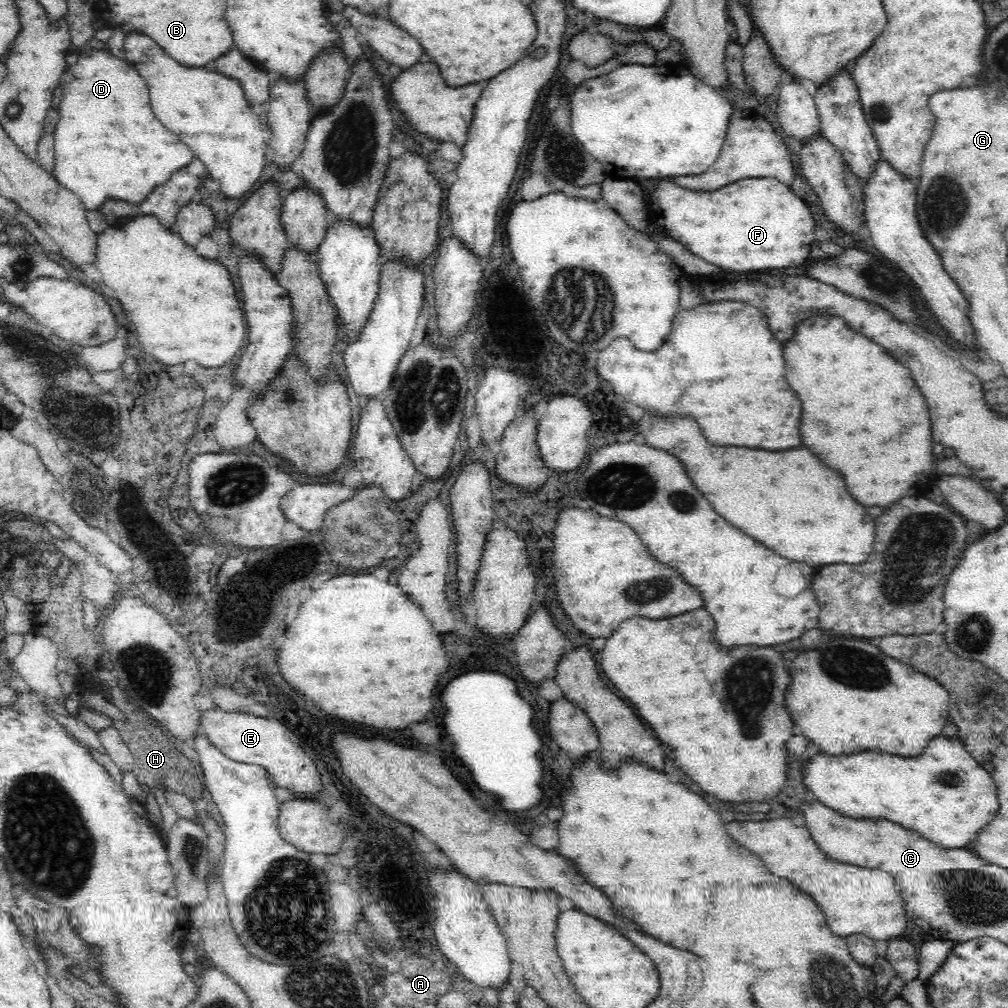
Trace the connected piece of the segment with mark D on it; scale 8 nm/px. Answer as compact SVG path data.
M107 44L100 49L89 47L84 52L80 53L76 64L74 64L74 66L68 65L66 72L61 75L61 78L61 82L66 84L66 88L63 89L61 102L58 108L59 121L52 134L55 140L54 152L56 159L52 175L64 188L67 188L78 195L78 199L82 202L82 205L87 212L99 210L100 206L109 199L124 200L134 205L143 202L157 186L164 184L175 172L186 168L186 166L195 158L195 154L190 150L189 146L182 144L178 136L174 136L168 128L164 128L164 126L156 120L153 108L150 108L151 100L146 81L138 74L136 67L133 64L130 66L130 63L126 60L122 60L113 55Z

